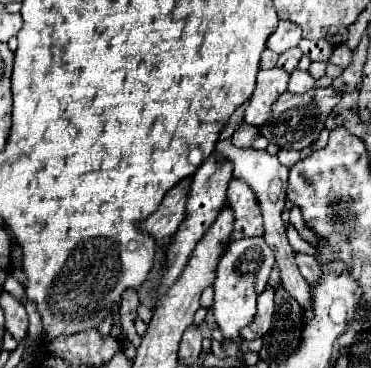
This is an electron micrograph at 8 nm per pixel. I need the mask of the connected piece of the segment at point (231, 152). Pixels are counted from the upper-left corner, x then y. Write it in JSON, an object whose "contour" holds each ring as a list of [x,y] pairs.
{"contour":[[[219,141],[215,147],[217,153],[221,153],[231,165],[233,165],[233,177],[245,181],[251,191],[257,197],[257,203],[261,207],[263,219],[265,219],[265,235],[263,239],[267,241],[267,245],[275,251],[275,259],[277,259],[277,267],[281,271],[281,279],[285,289],[297,299],[297,303],[307,311],[307,307],[311,307],[311,287],[309,283],[299,275],[299,269],[295,267],[295,253],[287,241],[285,235],[285,225],[281,219],[281,211],[285,207],[285,187],[287,187],[287,177],[289,177],[289,167],[283,167],[275,155],[269,155],[267,151],[259,151],[259,149],[239,149],[235,147],[231,141]]]}

